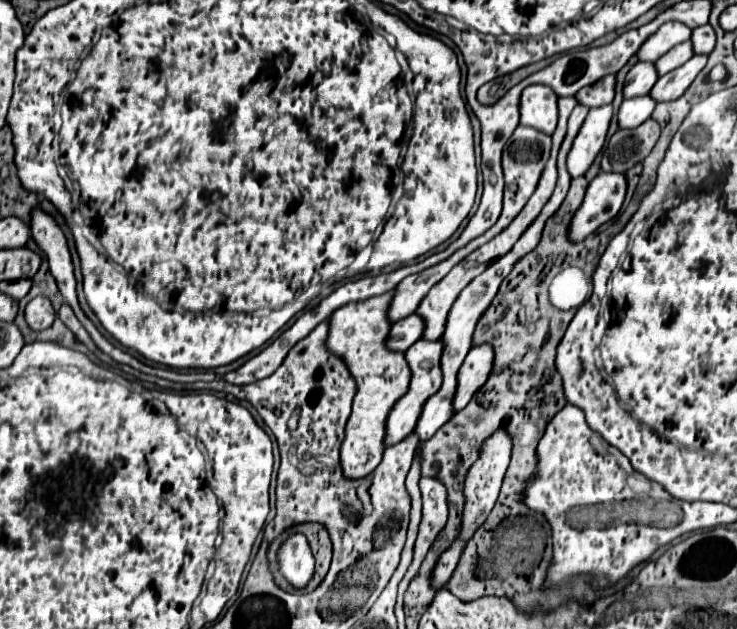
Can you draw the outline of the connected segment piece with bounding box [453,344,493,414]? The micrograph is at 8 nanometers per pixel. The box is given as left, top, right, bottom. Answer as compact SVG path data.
M489 344L471 348L471 352L467 354L465 362L461 364L459 376L457 376L457 392L455 392L455 400L453 400L455 414L459 410L463 410L467 406L467 402L471 400L471 396L483 386L483 382L487 380L487 376L491 372L491 362L493 362L493 348Z

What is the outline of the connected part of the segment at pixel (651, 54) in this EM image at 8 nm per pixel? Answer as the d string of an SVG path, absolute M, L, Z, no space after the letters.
M665 22L655 34L651 34L639 48L639 62L657 62L659 56L669 52L673 46L689 40L691 28L681 22Z

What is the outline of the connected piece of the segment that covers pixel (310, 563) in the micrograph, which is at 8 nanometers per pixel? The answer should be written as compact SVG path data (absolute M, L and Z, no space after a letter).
M289 534L277 550L277 564L283 578L293 588L305 588L315 574L315 558L303 534Z

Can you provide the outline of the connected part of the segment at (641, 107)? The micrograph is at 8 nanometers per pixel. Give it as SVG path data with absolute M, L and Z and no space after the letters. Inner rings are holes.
M639 96L639 98L631 98L631 100L623 100L621 108L619 108L619 128L621 130L633 130L637 126L641 126L647 118L651 118L655 110L655 100L651 96Z

